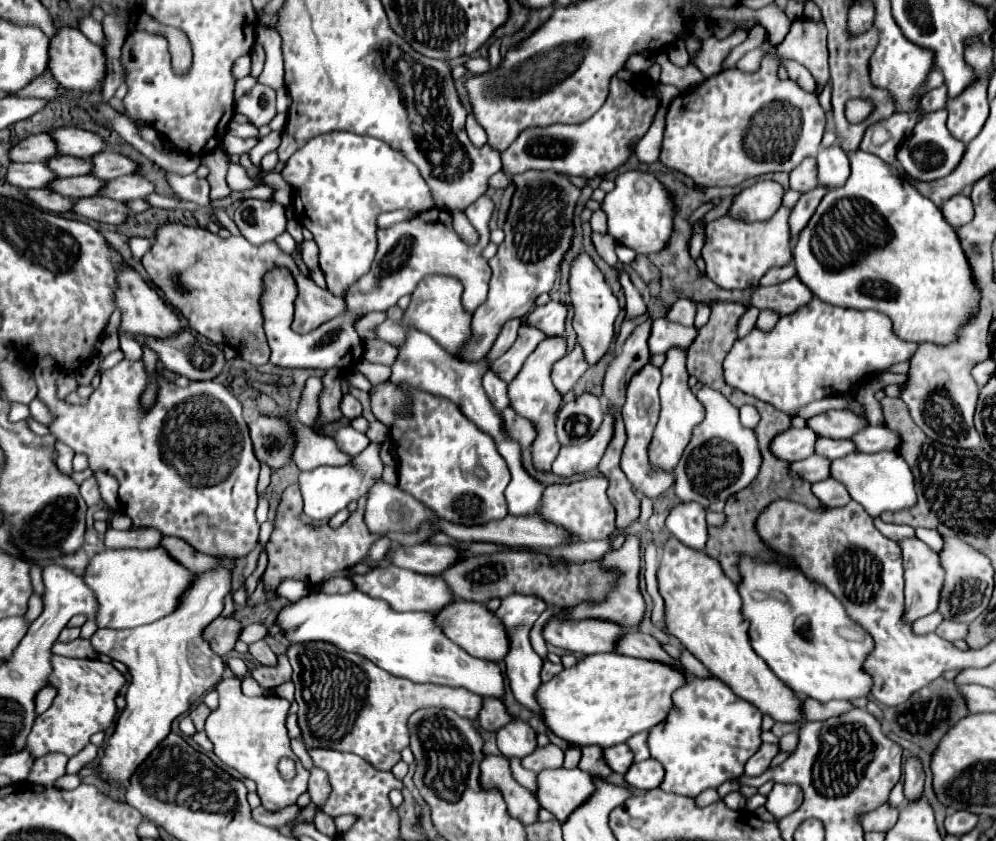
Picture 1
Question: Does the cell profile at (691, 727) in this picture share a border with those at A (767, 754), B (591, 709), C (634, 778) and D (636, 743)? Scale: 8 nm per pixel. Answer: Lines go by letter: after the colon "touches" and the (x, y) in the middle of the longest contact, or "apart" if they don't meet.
A: touches (750, 757)
B: touches (673, 704)
C: touches (662, 767)
D: touches (647, 744)

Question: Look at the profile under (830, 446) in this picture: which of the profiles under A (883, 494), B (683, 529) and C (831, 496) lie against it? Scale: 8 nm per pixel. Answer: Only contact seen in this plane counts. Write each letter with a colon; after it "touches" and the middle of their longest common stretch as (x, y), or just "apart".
A: touches (844, 456)
B: apart
C: apart

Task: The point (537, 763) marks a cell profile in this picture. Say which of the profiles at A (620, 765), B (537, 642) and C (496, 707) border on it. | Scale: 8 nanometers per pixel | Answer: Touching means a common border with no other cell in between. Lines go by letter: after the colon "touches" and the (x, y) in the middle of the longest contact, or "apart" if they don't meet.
A: apart
B: apart
C: apart

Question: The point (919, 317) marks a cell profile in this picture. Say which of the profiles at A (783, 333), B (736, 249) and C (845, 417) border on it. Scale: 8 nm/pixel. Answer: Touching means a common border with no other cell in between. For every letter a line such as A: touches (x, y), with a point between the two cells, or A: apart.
A: touches (869, 309)
B: touches (791, 254)
C: apart

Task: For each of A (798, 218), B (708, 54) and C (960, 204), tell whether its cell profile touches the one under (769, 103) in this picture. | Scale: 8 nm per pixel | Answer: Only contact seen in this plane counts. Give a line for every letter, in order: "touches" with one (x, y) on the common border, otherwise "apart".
A: touches (810, 190)
B: touches (714, 74)
C: apart

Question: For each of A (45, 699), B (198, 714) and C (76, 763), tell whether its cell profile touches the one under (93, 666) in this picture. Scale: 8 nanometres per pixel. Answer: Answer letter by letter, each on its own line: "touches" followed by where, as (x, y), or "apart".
A: touches (52, 700)
B: apart
C: touches (80, 750)

